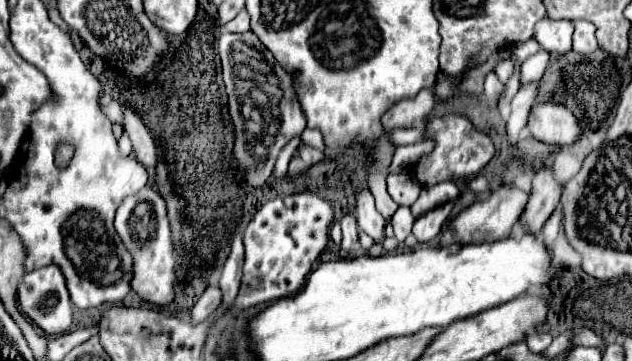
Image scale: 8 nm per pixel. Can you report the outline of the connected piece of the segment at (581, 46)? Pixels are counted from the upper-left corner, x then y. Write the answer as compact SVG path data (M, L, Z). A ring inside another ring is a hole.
M586 20L574 22L574 36L572 36L572 46L580 54L592 54L598 48L596 36L594 36L594 24Z

